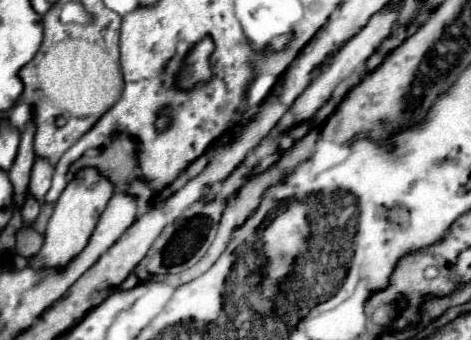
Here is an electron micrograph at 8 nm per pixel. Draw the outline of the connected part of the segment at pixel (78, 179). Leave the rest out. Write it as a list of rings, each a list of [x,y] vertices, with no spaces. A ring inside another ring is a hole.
[[[97,168],[79,170],[73,176],[73,180],[65,186],[63,194],[59,196],[59,200],[55,204],[55,212],[47,224],[45,244],[39,250],[39,254],[33,256],[31,266],[35,266],[35,268],[41,268],[41,266],[59,268],[59,266],[65,266],[75,254],[79,254],[79,250],[83,250],[83,246],[87,244],[87,240],[89,240],[101,212],[105,210],[109,198],[113,196],[113,192],[115,192],[113,184]]]

